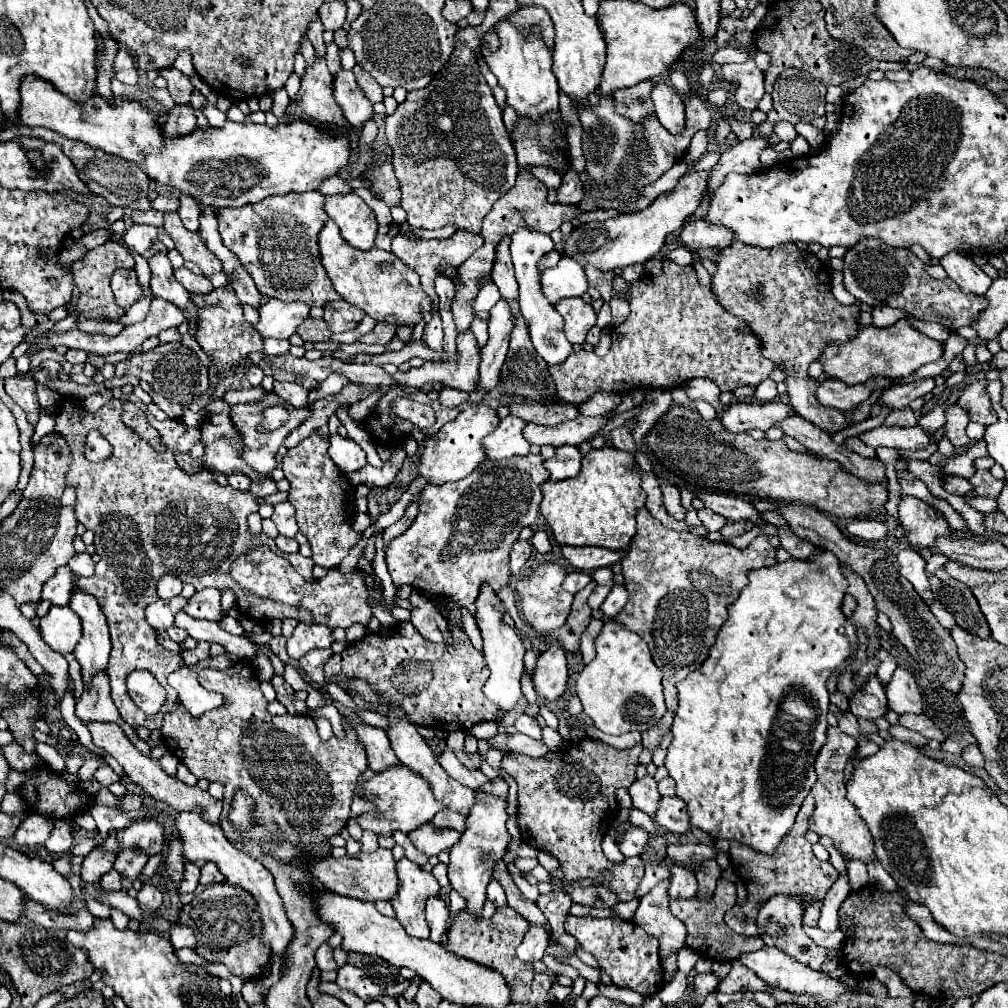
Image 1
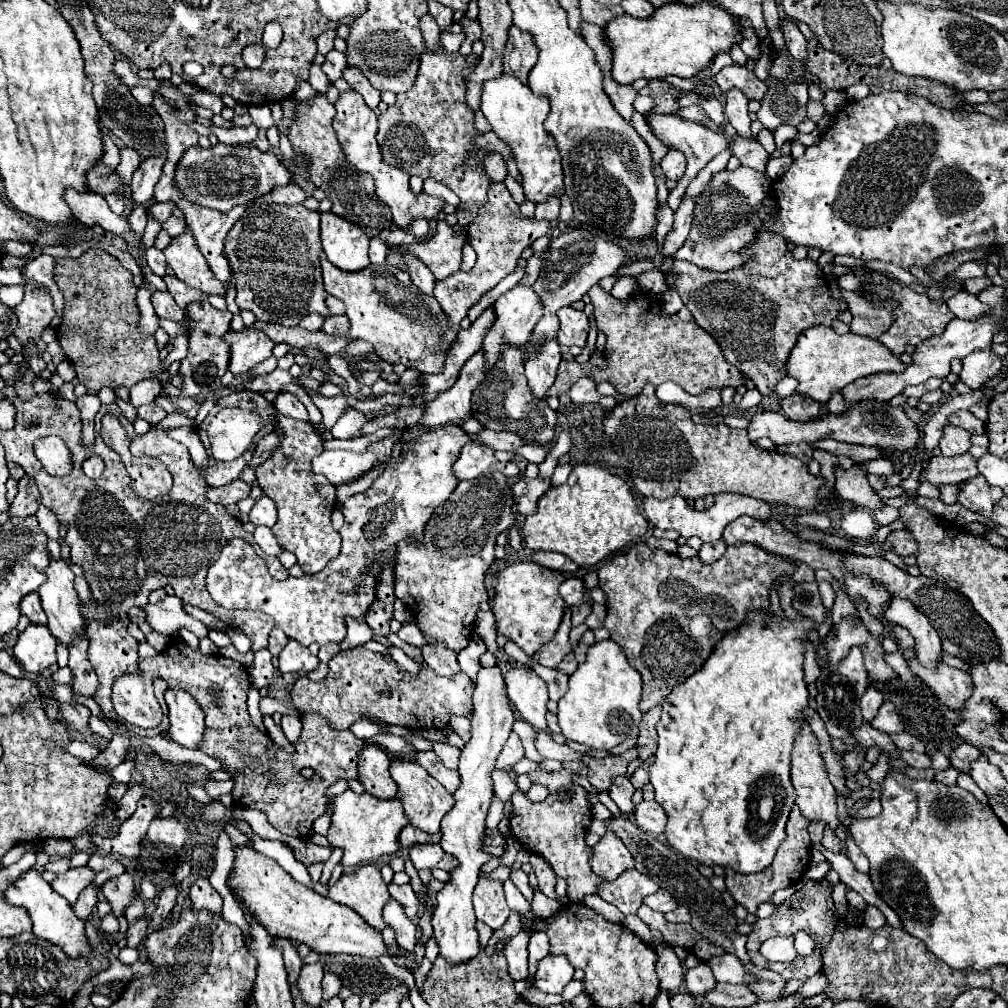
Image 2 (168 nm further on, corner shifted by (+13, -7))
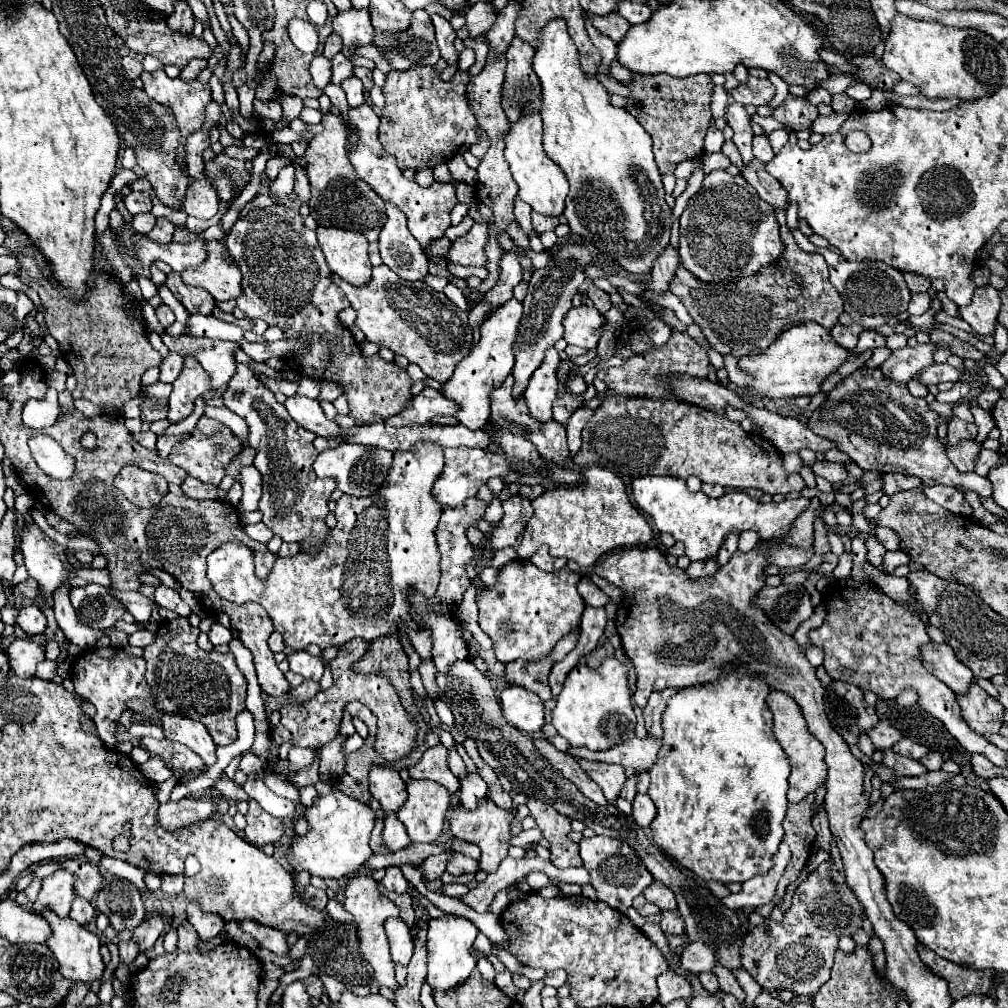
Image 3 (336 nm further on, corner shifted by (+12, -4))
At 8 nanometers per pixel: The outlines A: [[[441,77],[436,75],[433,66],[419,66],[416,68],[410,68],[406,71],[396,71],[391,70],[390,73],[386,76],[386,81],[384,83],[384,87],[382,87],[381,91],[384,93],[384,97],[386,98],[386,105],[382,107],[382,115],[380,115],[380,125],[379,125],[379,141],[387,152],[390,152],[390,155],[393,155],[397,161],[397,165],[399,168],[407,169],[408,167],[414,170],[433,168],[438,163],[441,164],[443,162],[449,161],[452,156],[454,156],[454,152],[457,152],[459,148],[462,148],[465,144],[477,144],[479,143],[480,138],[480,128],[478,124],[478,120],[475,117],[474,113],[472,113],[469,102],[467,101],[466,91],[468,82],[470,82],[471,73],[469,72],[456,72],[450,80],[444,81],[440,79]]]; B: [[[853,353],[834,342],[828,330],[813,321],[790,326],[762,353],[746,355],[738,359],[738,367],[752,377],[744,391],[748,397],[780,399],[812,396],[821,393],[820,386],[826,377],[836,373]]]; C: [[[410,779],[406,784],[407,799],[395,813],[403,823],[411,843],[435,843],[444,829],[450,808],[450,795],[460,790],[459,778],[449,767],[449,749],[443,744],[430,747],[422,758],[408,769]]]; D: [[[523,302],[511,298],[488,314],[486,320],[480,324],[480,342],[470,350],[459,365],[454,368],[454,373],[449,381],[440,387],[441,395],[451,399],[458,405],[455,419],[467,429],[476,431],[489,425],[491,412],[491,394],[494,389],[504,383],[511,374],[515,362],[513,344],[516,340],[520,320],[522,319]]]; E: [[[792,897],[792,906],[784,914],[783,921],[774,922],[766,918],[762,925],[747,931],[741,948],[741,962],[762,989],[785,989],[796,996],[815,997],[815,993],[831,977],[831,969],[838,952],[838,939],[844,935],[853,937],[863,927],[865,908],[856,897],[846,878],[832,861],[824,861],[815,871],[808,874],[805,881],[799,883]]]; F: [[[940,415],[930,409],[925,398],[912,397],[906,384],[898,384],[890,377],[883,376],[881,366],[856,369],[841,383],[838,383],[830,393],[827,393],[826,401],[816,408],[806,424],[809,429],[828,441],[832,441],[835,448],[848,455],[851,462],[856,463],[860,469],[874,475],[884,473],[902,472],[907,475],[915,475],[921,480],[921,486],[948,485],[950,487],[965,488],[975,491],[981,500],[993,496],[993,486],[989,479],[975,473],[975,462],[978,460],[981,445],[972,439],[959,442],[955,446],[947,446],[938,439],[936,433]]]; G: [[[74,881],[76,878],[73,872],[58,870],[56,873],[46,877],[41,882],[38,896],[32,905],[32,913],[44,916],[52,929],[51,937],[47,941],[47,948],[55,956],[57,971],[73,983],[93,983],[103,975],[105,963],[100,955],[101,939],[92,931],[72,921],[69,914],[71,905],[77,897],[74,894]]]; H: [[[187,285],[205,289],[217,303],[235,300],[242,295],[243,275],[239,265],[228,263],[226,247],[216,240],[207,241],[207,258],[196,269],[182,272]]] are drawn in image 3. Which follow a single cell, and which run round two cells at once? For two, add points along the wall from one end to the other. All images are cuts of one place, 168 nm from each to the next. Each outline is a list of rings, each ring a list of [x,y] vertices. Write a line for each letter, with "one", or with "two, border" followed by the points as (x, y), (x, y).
A: one
B: one
C: two, border (410, 778), (434, 780), (450, 794)
D: one
E: one
F: two, border (947, 446), (945, 448), (947, 458), (961, 472), (974, 472)
G: two, border (43, 915), (49, 909), (57, 916), (68, 916)
H: one

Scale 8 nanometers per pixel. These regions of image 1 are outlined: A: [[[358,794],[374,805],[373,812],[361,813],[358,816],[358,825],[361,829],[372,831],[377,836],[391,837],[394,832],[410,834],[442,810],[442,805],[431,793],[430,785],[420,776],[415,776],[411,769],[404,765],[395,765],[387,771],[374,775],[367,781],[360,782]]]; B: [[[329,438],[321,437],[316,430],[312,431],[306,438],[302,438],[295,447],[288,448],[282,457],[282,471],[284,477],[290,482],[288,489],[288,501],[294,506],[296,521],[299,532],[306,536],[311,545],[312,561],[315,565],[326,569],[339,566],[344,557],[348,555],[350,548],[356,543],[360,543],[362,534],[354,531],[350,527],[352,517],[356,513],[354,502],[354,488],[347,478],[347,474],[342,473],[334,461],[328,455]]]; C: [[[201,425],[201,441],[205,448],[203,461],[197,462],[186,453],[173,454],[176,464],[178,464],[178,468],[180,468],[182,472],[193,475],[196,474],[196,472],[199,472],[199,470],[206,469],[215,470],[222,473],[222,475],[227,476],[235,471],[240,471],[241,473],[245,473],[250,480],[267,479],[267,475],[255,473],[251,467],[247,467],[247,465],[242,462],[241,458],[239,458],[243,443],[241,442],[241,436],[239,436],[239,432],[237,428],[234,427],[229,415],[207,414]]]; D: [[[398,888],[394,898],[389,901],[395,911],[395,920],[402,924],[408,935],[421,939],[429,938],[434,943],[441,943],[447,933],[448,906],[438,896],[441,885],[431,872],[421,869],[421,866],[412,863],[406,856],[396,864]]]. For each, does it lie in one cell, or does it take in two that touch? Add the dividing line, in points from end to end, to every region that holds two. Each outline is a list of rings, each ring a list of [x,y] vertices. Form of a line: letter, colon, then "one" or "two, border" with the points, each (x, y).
A: one
B: one
C: one
D: two, border (437, 896), (430, 896), (424, 905), (424, 918), (428, 927), (429, 937)

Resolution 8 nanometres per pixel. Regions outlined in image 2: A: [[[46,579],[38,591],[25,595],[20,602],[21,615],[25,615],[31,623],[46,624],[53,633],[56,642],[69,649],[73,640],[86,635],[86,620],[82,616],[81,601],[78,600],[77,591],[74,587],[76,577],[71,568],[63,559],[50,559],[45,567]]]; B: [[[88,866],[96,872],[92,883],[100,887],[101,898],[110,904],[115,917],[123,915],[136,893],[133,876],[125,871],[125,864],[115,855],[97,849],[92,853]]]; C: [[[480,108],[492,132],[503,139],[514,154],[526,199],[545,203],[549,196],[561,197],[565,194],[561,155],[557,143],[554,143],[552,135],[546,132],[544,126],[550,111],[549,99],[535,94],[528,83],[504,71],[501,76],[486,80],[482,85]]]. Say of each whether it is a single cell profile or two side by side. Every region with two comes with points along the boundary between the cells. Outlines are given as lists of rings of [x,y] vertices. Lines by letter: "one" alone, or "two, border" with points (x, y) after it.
A: two, border (38, 591), (40, 604), (47, 619), (46, 625)
B: two, border (125, 871), (109, 878), (102, 887)
C: one

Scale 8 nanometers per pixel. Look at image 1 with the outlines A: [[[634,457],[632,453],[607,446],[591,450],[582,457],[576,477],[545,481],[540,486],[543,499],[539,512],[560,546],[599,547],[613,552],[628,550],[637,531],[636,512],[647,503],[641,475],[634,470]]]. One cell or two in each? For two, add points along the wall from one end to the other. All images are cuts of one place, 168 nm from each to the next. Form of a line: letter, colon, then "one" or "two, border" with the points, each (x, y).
A: one

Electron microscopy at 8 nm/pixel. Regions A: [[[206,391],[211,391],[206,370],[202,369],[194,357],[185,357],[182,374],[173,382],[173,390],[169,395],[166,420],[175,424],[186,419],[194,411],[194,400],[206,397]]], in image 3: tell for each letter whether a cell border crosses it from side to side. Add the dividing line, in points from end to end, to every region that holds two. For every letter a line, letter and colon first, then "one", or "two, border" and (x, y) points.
A: one

